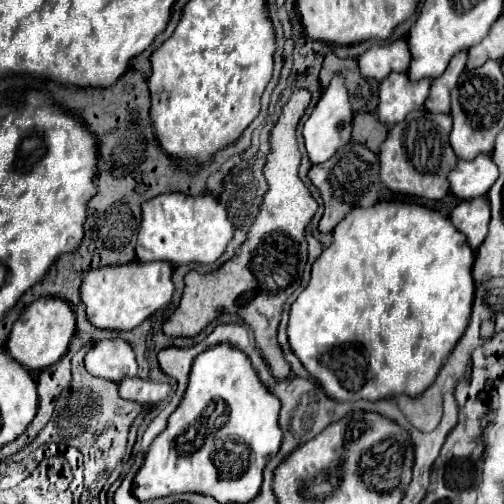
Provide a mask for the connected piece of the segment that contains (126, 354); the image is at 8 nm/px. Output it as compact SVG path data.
M122 338L96 342L86 354L84 364L90 374L112 382L120 382L124 376L136 376L138 370L134 350Z

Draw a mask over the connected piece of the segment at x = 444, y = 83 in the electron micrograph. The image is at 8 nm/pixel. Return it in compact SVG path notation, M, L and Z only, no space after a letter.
M456 52L456 56L452 56L448 68L444 70L442 76L438 76L436 80L432 80L432 88L430 88L430 96L426 100L426 110L430 112L450 112L450 90L456 86L464 66L466 66L466 56L468 52Z

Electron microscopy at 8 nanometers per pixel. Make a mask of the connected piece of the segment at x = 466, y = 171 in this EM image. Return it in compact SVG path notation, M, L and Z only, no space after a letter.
M480 154L474 160L458 160L456 168L448 176L450 190L462 200L486 196L496 178L498 168L488 154Z

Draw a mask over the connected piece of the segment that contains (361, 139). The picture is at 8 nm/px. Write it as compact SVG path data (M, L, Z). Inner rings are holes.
M360 112L354 116L352 142L366 144L372 152L380 150L380 144L386 140L388 126L384 126L374 112Z

